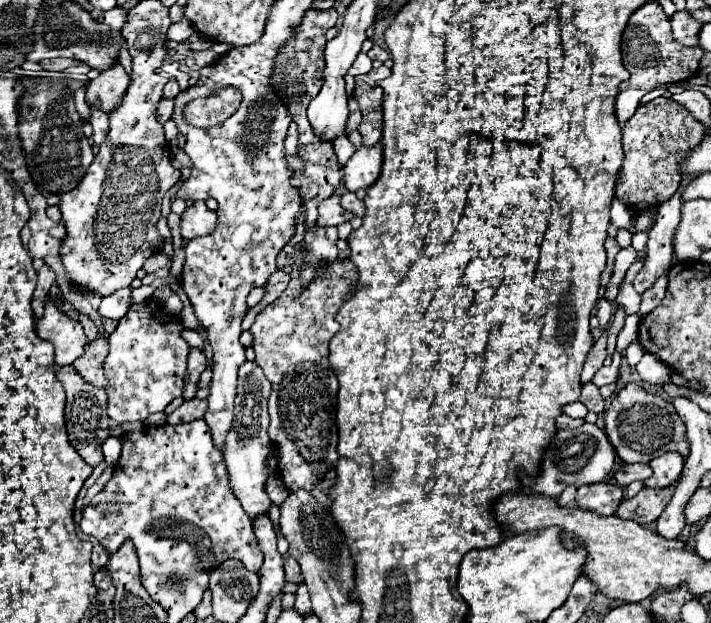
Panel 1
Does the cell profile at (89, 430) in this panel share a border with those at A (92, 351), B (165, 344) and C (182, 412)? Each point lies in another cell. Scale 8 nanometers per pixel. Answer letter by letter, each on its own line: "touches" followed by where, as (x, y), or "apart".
A: touches (85, 380)
B: touches (106, 408)
C: apart

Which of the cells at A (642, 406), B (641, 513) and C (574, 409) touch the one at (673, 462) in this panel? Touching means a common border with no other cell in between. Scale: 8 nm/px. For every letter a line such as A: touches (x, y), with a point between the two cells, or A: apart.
A: touches (667, 452)
B: touches (658, 488)
C: apart

